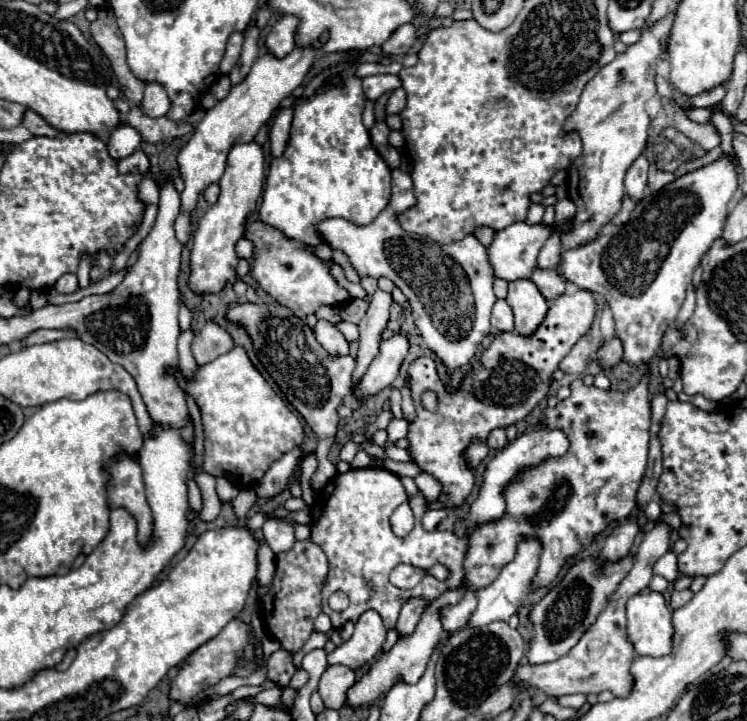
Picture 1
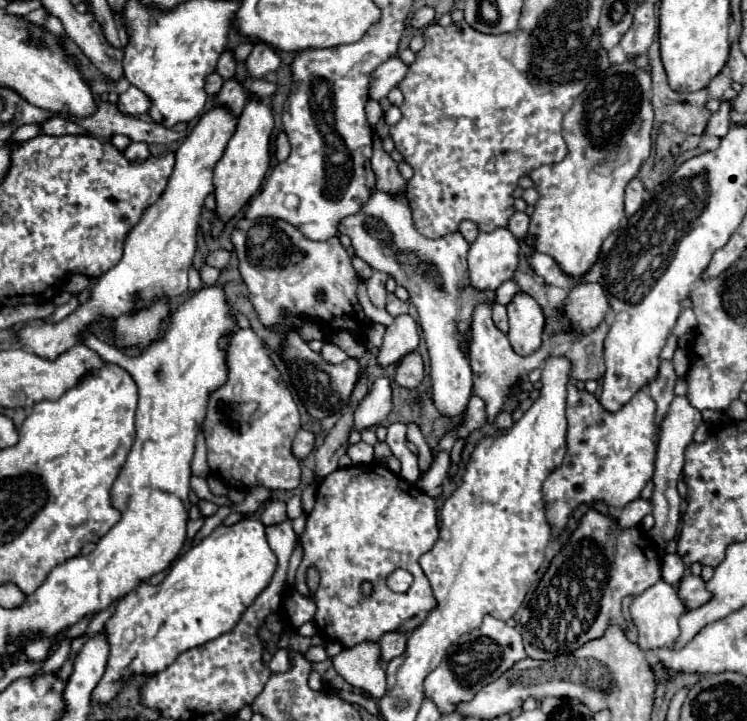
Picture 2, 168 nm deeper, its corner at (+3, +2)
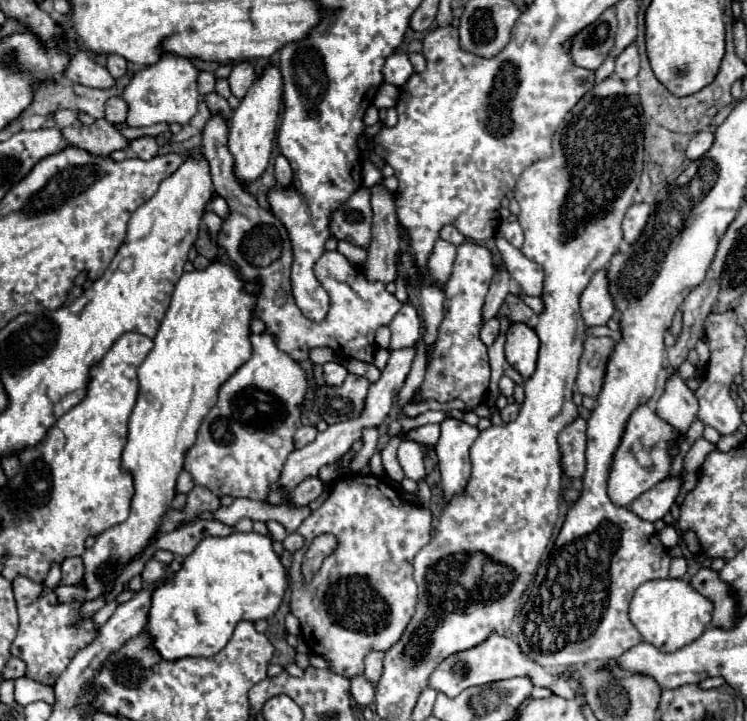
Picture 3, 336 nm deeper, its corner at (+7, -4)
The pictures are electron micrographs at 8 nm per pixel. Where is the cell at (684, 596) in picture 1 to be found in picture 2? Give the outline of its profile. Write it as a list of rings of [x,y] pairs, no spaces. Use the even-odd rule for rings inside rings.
[[[686,575],[678,583],[678,593],[680,599],[686,603],[686,607],[690,609],[698,609],[712,599],[712,593],[706,589],[706,583],[700,575]]]

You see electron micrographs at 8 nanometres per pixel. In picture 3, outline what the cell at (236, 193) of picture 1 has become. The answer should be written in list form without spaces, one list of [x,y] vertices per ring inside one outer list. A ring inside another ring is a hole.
[[[276,65],[264,69],[262,77],[254,81],[248,89],[246,97],[240,101],[240,107],[234,111],[230,119],[230,135],[228,135],[228,149],[234,157],[234,175],[242,185],[250,185],[252,181],[260,179],[268,167],[272,143],[276,137],[276,123],[280,111],[280,97],[282,97],[282,77]]]

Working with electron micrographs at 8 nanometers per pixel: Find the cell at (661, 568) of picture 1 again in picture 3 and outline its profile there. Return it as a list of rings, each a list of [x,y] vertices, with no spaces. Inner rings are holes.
[[[684,557],[672,559],[672,565],[670,565],[670,577],[672,577],[672,579],[682,579],[684,575],[686,575],[686,559],[684,559]]]

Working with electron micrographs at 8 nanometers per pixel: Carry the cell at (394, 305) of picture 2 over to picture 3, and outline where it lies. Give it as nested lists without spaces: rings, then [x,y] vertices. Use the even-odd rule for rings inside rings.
[[[212,113],[202,135],[202,153],[210,163],[216,193],[230,205],[230,217],[222,223],[218,245],[238,267],[238,273],[246,283],[246,291],[256,297],[254,317],[264,321],[266,333],[274,337],[276,347],[290,355],[294,361],[304,361],[312,347],[330,347],[338,355],[372,363],[376,351],[374,333],[380,325],[388,325],[392,321],[402,303],[392,293],[388,293],[382,283],[368,283],[362,269],[358,271],[354,265],[350,265],[342,253],[326,251],[316,261],[314,275],[330,295],[330,311],[320,323],[306,319],[292,295],[290,267],[294,255],[288,233],[284,231],[284,225],[272,215],[272,211],[262,209],[256,199],[244,189],[244,185],[234,177],[234,159],[230,157],[226,143],[228,121],[222,113]]]

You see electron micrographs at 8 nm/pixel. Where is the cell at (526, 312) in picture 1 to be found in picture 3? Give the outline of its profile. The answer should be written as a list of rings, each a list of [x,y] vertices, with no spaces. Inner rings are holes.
[[[512,323],[506,333],[506,361],[528,379],[534,373],[536,357],[538,357],[538,335],[526,323]]]

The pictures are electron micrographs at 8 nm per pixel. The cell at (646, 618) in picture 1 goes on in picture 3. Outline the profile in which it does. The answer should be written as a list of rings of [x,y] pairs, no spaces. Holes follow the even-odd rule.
[[[656,579],[646,581],[634,593],[630,603],[630,621],[640,631],[642,639],[660,651],[678,651],[704,633],[710,623],[712,603],[700,593],[694,593],[682,579]]]

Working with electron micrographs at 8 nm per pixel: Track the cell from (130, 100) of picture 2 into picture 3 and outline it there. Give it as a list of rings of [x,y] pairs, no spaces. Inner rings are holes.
[[[110,97],[110,101],[106,101],[106,121],[120,125],[126,123],[128,117],[128,105],[122,97]]]

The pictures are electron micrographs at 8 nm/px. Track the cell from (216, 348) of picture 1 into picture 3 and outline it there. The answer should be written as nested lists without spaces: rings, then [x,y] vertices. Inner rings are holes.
[[[182,471],[180,477],[178,477],[178,483],[176,483],[176,491],[178,493],[190,493],[190,489],[194,489],[194,479],[188,471]]]

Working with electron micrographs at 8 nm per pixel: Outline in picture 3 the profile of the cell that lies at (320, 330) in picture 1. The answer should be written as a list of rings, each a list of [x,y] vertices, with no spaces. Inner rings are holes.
[[[324,363],[324,379],[328,385],[340,385],[346,375],[348,371],[340,363]]]

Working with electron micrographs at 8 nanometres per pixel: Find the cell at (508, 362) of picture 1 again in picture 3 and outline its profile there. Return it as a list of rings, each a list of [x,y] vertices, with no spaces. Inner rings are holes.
[[[598,271],[592,279],[590,285],[582,291],[580,297],[580,313],[586,321],[588,327],[594,325],[606,325],[608,319],[614,315],[614,303],[610,301],[610,293],[606,289],[606,271]]]

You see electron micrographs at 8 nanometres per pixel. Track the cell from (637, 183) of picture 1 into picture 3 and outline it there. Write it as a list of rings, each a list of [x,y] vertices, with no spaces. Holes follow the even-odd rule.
[[[632,203],[624,215],[622,221],[622,231],[624,231],[624,239],[636,241],[638,233],[642,233],[642,225],[646,225],[646,217],[652,213],[652,205],[648,203]]]

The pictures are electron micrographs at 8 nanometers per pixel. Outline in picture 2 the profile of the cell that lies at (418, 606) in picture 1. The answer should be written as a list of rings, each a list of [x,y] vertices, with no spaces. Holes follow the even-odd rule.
[[[386,633],[382,639],[378,639],[380,645],[380,661],[386,665],[390,663],[390,659],[402,655],[402,651],[406,649],[406,635],[404,633]]]

